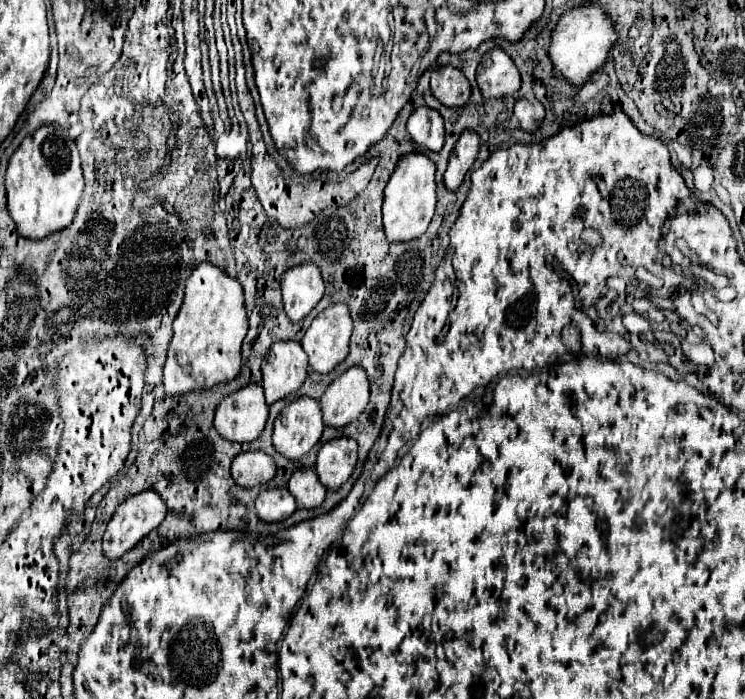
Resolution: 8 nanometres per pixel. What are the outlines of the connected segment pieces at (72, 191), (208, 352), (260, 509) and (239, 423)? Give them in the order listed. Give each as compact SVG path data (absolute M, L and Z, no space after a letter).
M45 125L25 137L9 159L5 171L7 209L21 235L43 239L49 233L65 229L79 205L83 193L83 171L75 141L59 127Z
M211 263L199 265L187 279L185 299L179 309L177 319L173 321L173 339L169 343L163 385L167 395L185 395L197 389L211 389L219 383L233 381L241 367L241 343L247 333L247 313L245 313L245 299L243 287L237 279L231 279L227 273L217 269Z
M277 487L277 489L263 489L255 501L255 509L261 521L281 523L295 513L297 505L287 487Z
M247 385L221 401L215 411L215 429L227 441L251 443L261 437L267 415L261 385Z

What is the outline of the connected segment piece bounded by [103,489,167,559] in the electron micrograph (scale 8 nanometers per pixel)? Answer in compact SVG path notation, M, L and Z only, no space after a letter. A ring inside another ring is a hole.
M147 489L143 493L137 493L129 499L125 499L117 511L113 513L111 521L107 523L107 531L103 535L103 553L107 559L119 559L123 557L127 551L131 551L137 543L141 543L147 533L151 533L153 529L157 529L167 515L167 505L165 501L159 497L159 493L155 493L153 489Z

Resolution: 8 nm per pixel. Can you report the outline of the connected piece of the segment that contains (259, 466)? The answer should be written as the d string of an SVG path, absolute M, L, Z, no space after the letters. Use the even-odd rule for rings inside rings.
M261 451L241 453L231 463L231 477L241 487L257 487L269 483L275 477L275 463L269 455Z

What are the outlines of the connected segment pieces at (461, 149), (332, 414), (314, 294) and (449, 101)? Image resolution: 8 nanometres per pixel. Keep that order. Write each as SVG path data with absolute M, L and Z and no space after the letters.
M473 131L461 133L451 157L449 157L449 167L445 171L445 187L449 191L457 191L465 179L465 173L471 169L475 163L475 157L479 153L479 137Z
M361 367L347 369L337 377L321 397L323 423L339 429L355 421L369 401L369 381Z
M305 263L289 269L281 279L283 305L291 323L299 323L323 297L323 281L317 265Z
M441 67L431 73L433 97L445 107L463 109L471 97L471 85L459 69Z

